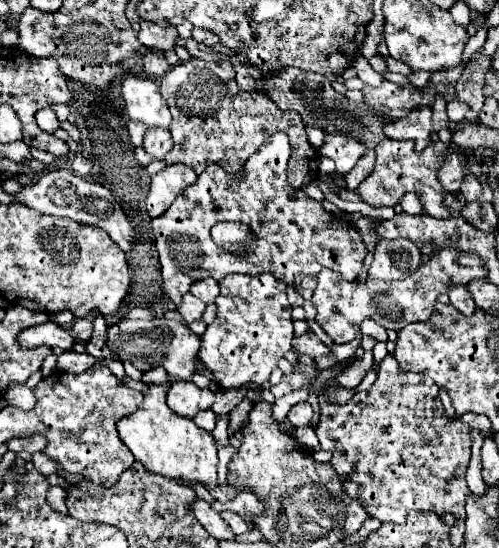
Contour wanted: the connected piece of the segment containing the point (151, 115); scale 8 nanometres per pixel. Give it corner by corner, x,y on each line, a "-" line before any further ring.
126,74
122,78
122,96
126,102
126,112
132,120
140,120
146,126
170,126
170,110
166,100
160,94
160,88
154,80
150,78
142,78
142,76
134,76
134,74

